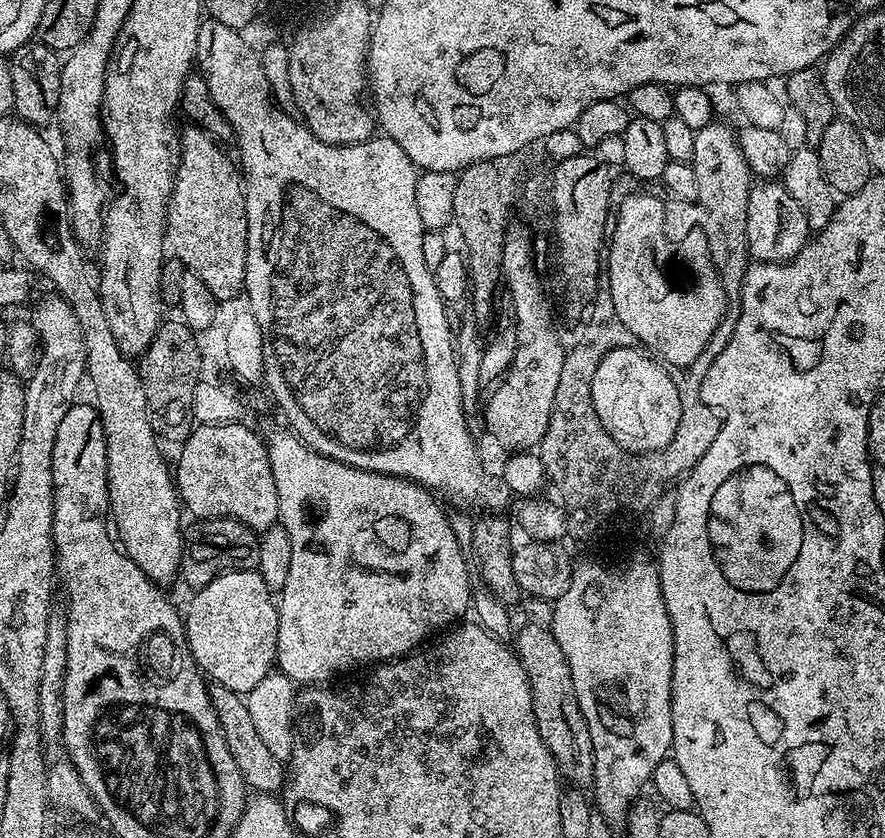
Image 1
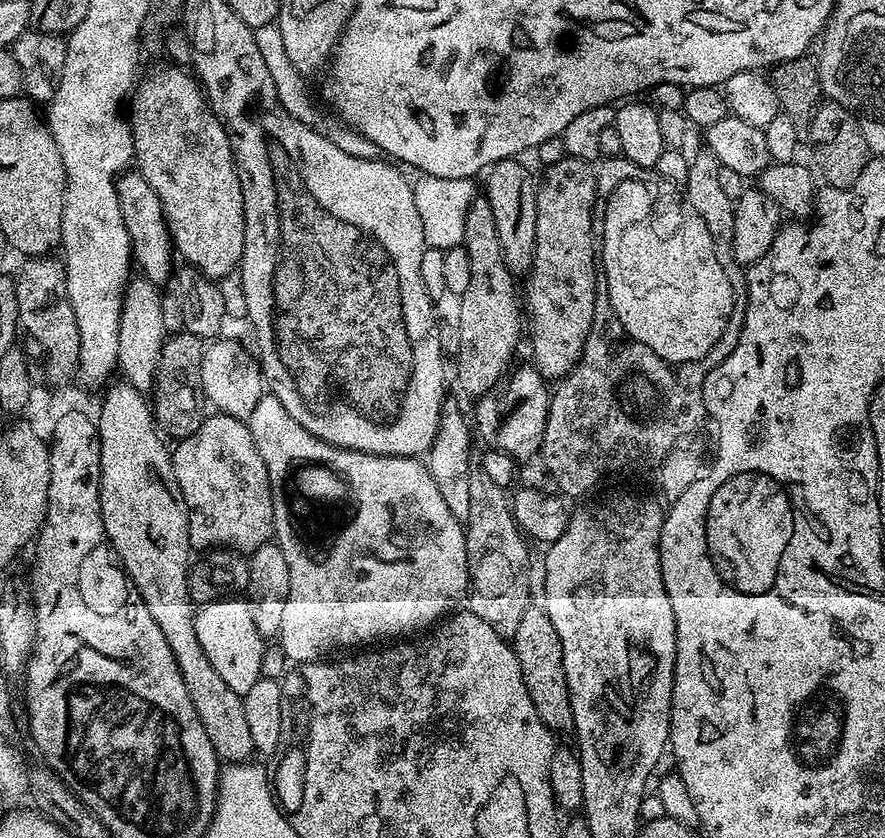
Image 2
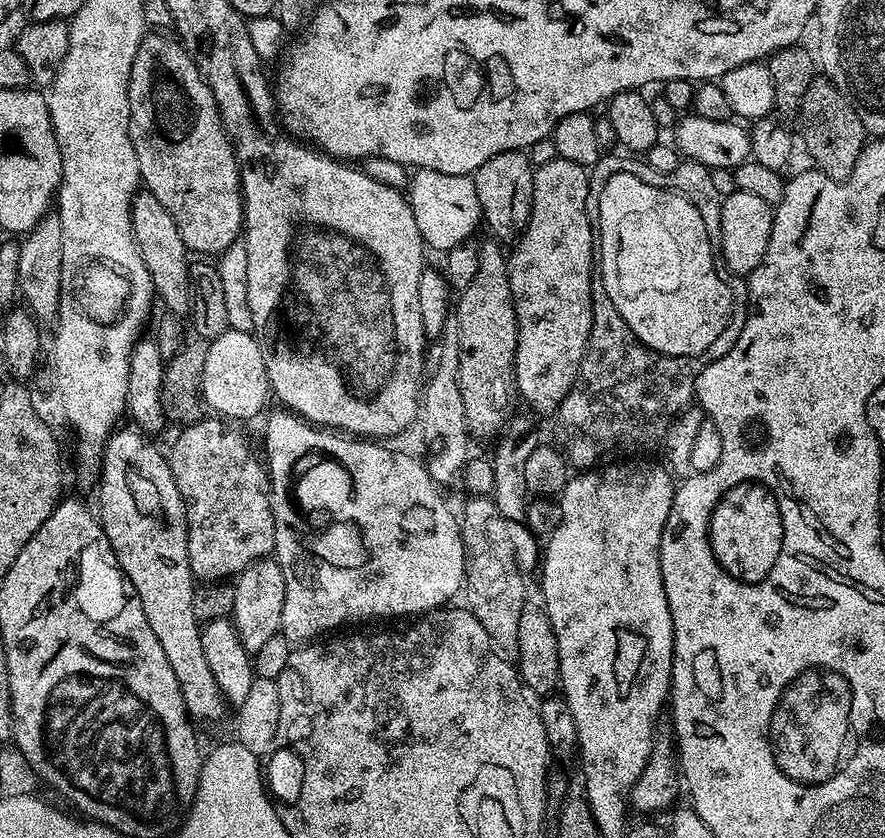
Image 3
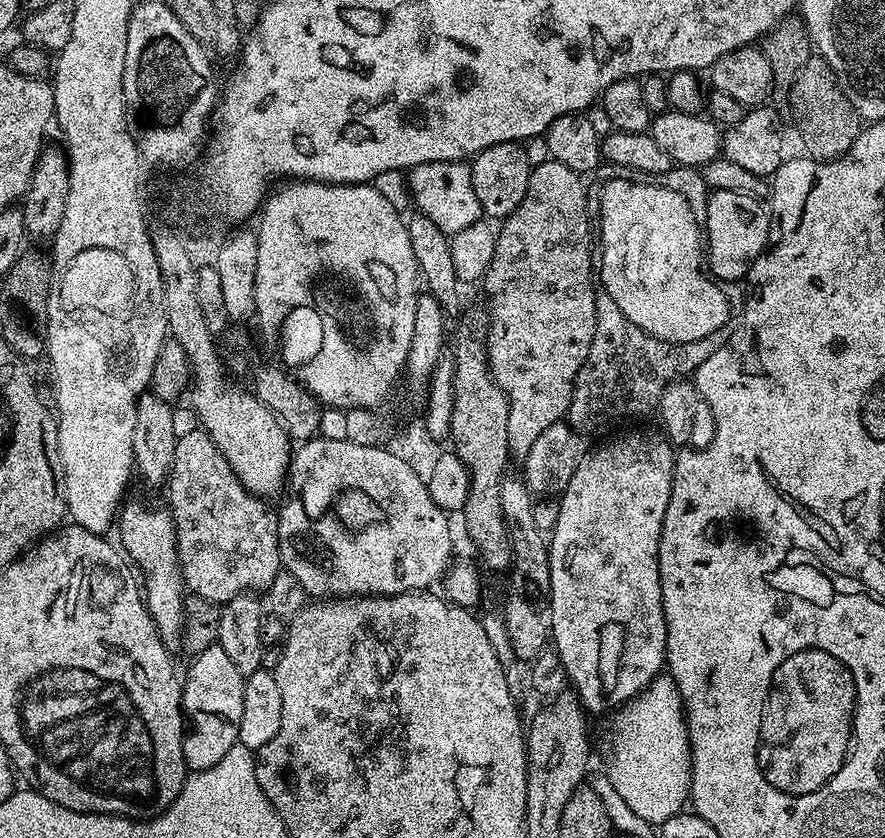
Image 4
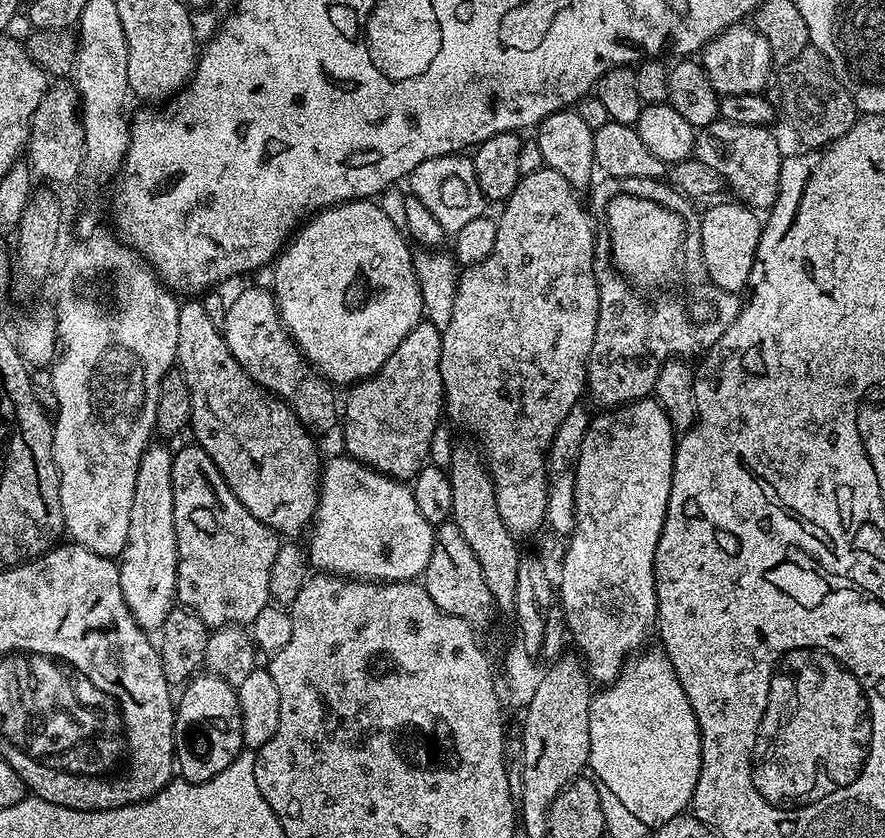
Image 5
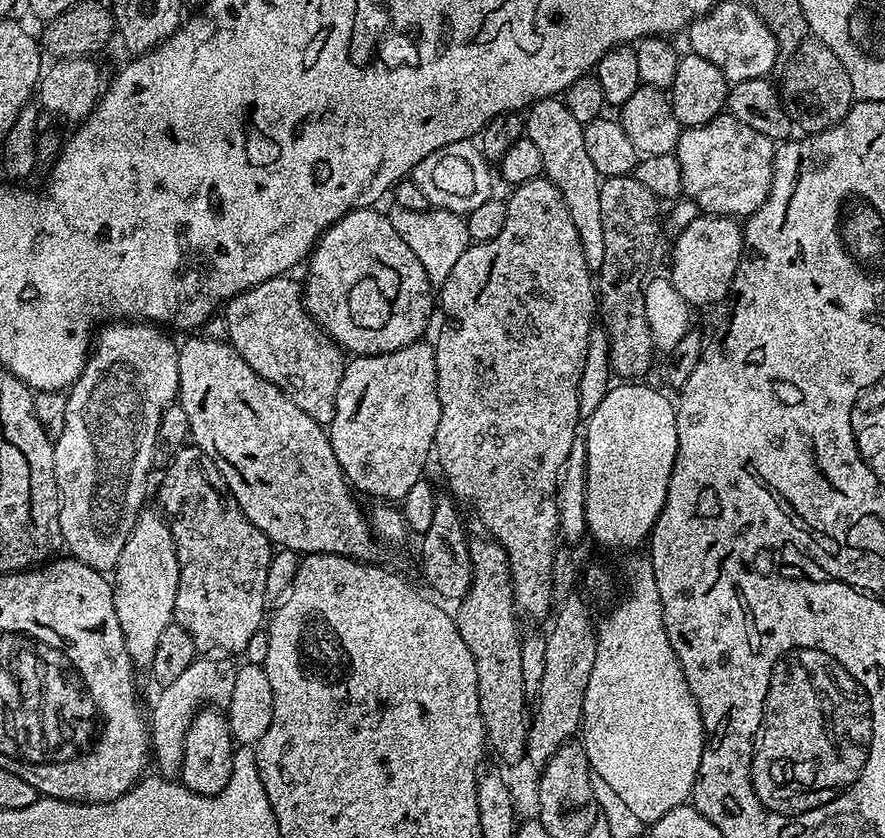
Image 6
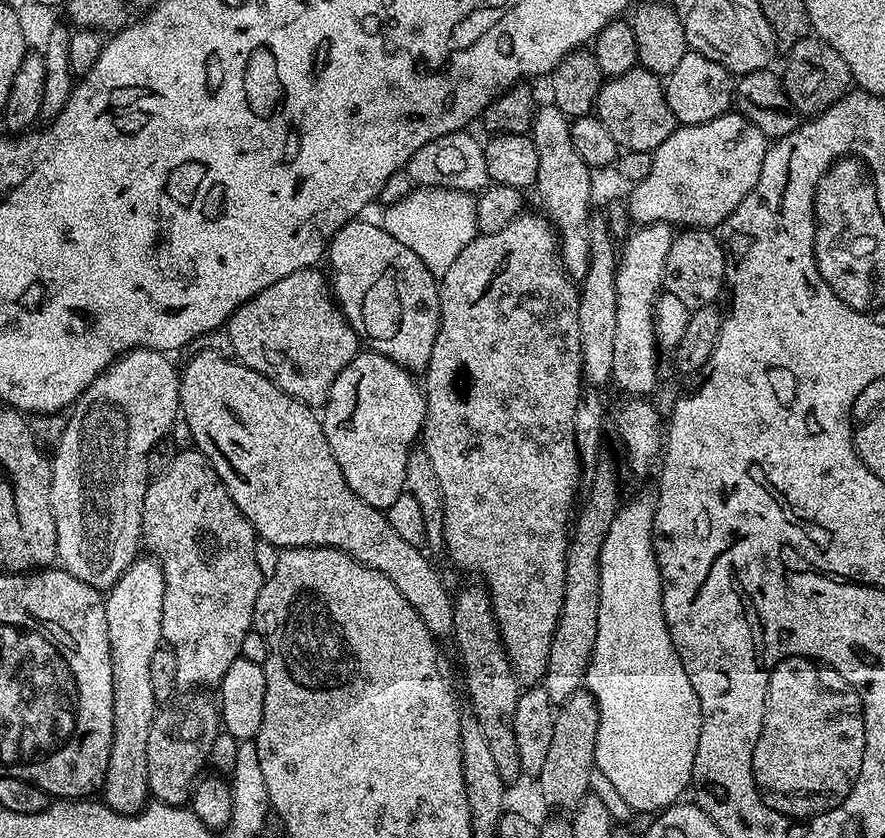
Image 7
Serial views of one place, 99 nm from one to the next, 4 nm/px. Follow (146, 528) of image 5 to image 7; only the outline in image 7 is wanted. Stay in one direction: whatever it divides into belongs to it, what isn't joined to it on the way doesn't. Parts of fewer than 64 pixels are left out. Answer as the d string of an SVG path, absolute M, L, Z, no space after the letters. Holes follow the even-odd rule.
M137 558L120 575L118 582L107 589L104 605L106 606L106 630L110 634L110 662L114 674L114 730L110 746L110 762L106 766L106 778L102 789L103 803L115 812L132 816L141 812L149 803L148 775L146 774L146 742L150 738L150 726L156 717L158 701L152 685L152 659L156 649L161 647L160 634L162 624L162 594L164 593L164 575L160 561L155 558Z

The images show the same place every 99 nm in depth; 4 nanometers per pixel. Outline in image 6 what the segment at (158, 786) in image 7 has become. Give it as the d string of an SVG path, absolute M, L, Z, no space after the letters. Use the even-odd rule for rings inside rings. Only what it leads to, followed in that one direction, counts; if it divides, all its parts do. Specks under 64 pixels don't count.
M197 658L190 666L186 666L185 672L176 681L170 682L170 686L157 691L156 701L152 704L152 716L150 712L150 756L159 775L179 777L190 722L201 708L213 702L226 706L230 702L230 694L234 694L235 677L236 668L228 665L226 661Z

